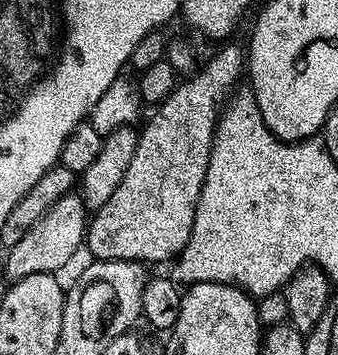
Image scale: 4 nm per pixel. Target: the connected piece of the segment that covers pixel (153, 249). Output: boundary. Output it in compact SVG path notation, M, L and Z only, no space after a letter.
M225 47L201 72L198 70L186 81L177 86L162 103L156 104L153 116L144 120L145 128L140 128L135 145L135 157L127 165L127 173L115 193L98 211L92 214L87 223L87 251L93 254L94 260L122 259L132 263L150 265L176 260L181 250L191 237L195 221L195 209L199 205L199 193L207 173L207 165L213 148L213 135L217 131L217 120L223 104L226 102L225 91L234 90L233 83L243 79L243 68L247 63L244 50L237 47Z

